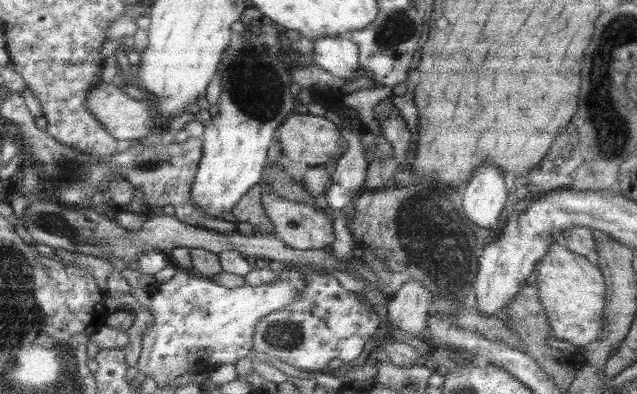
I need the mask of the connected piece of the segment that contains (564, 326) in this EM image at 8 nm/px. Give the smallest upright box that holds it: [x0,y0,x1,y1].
[534,241,606,347]

